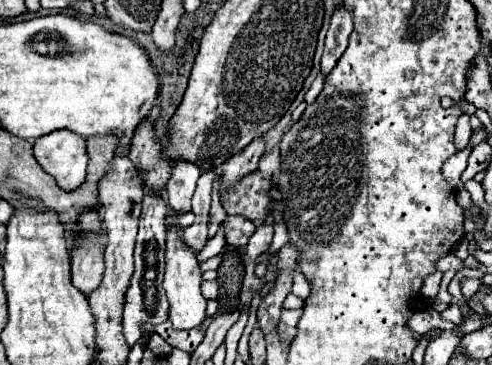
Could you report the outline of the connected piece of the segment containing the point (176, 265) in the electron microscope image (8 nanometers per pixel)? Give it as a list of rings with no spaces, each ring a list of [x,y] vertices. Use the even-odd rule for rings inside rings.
[[[170,211],[166,217],[166,275],[164,275],[164,289],[170,303],[170,321],[174,329],[194,329],[198,327],[206,317],[206,299],[200,293],[202,273],[198,269],[198,259],[192,247],[184,241],[184,229],[176,223],[184,213],[182,211]]]

